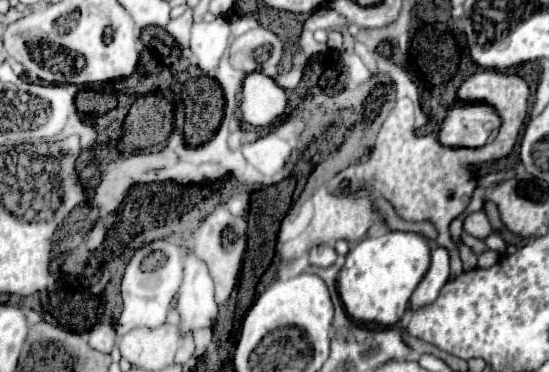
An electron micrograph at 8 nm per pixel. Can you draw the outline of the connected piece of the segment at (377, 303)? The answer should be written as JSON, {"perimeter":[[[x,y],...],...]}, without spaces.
{"perimeter":[[[386,231],[384,235],[366,237],[350,249],[338,273],[336,287],[346,313],[356,321],[378,321],[398,325],[408,309],[410,295],[428,271],[430,243],[418,233]]]}

